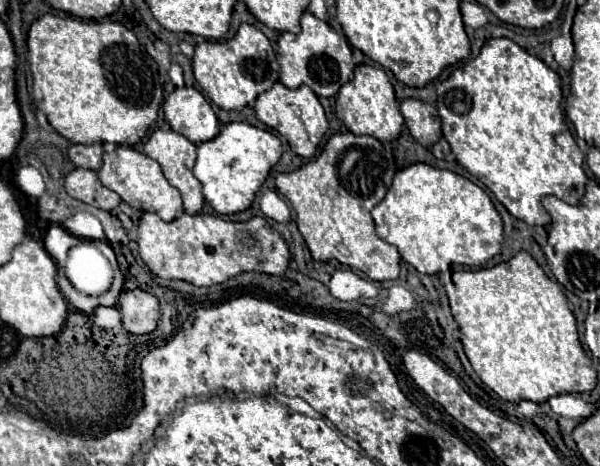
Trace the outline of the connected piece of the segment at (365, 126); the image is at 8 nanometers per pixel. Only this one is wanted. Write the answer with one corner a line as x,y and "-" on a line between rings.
361,64
355,68
355,78
341,86
337,94
335,106
337,118
353,132
353,134
369,134
379,142
389,142
391,138
399,138
403,128
403,116
399,112
399,104
395,100
393,86
383,68

